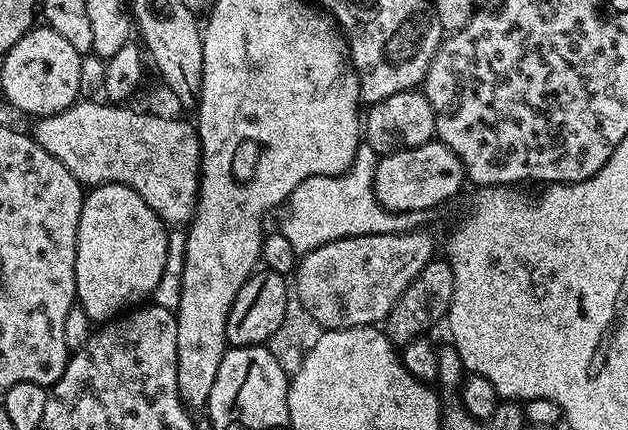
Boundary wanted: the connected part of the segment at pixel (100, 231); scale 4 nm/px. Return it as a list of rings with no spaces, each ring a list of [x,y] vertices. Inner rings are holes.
[[[98,185],[85,196],[76,232],[76,301],[94,323],[107,323],[117,315],[147,302],[166,267],[169,230],[142,199],[125,185]]]

